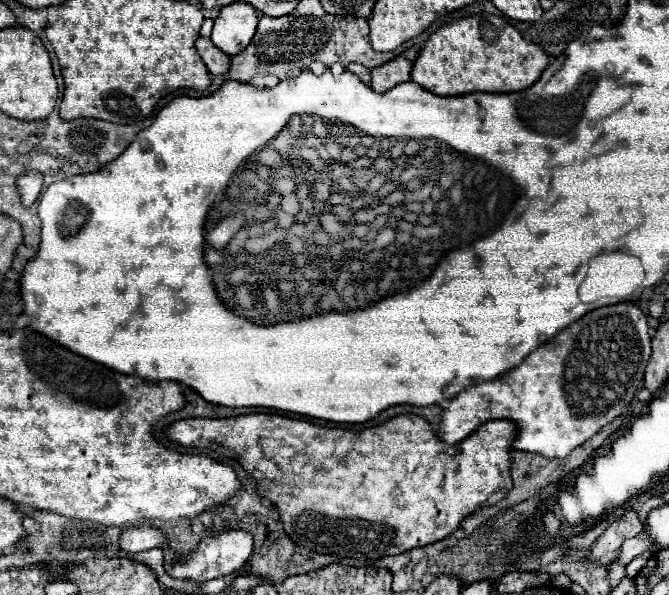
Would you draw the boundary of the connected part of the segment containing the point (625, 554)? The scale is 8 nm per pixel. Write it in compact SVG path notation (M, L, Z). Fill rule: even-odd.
M638 534L636 538L630 538L630 540L626 540L626 542L622 544L622 552L620 552L618 562L630 564L636 556L640 556L640 554L646 552L646 550L648 550L648 536Z

